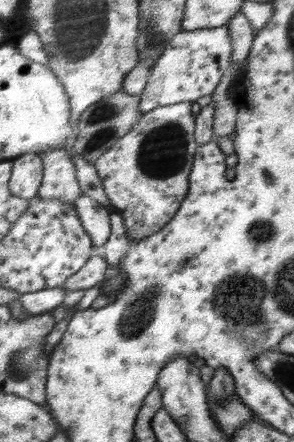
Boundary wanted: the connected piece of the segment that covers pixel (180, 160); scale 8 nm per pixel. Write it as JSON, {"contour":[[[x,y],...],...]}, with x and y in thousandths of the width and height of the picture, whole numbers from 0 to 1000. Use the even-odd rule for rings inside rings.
{"contour":[[[656,229],[585,233],[486,258],[442,299],[418,305],[316,367],[361,443],[418,495],[435,534],[456,548],[500,541],[575,505],[636,441],[656,355],[677,328],[660,312],[667,265],[650,249],[653,235]]]}

